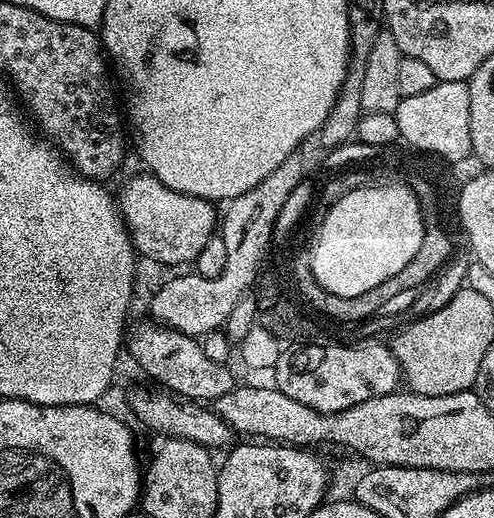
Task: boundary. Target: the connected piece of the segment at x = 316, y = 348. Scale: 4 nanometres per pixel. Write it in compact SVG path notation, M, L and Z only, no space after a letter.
M342 343L330 349L319 344L309 344L294 349L289 346L282 351L271 376L277 379L274 380L275 387L283 394L287 394L287 398L295 398L295 402L303 402L303 406L311 406L317 412L342 412L359 402L367 402L367 398L386 396L398 391L403 380L399 362L388 343L362 343L356 351L346 351Z

